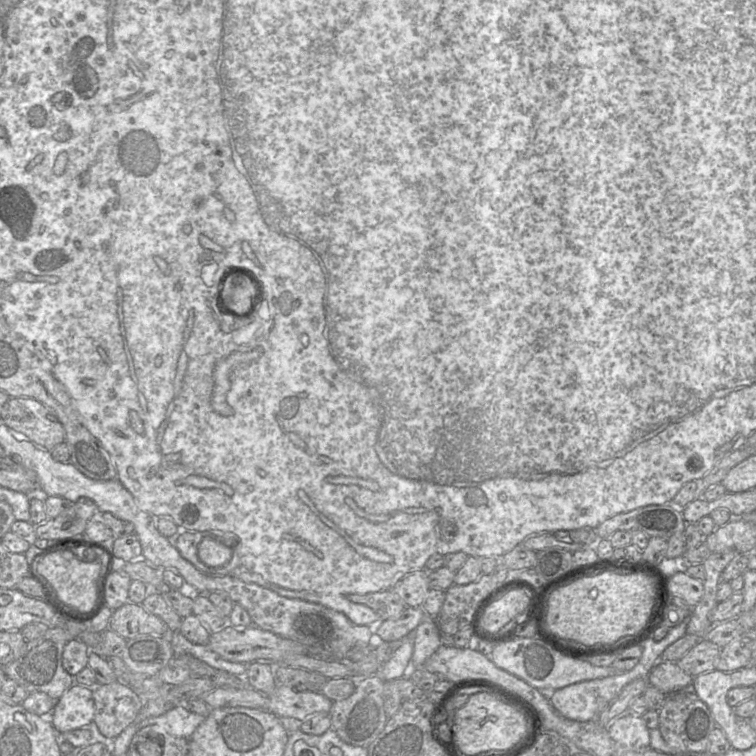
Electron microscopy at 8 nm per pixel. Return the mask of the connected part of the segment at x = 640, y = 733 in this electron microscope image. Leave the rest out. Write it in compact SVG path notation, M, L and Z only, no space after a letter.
M626 713L608 727L609 736L621 746L632 750L650 748L650 734L641 716Z

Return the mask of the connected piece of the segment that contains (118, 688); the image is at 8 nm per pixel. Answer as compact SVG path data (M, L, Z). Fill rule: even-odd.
M118 680L91 688L95 704L94 723L104 737L113 740L135 721L142 708L141 699L130 686Z

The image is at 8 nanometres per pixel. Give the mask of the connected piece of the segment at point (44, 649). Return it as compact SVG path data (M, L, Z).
M49 628L42 636L26 641L23 654L14 661L2 666L7 678L24 687L28 693L44 692L52 699L59 698L74 684L74 676L67 673L62 665L62 654L65 645L75 639L62 628Z

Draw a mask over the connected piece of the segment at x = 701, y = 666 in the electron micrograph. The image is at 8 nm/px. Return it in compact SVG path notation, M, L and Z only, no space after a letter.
M702 639L676 663L692 677L716 670L721 648L716 644Z

